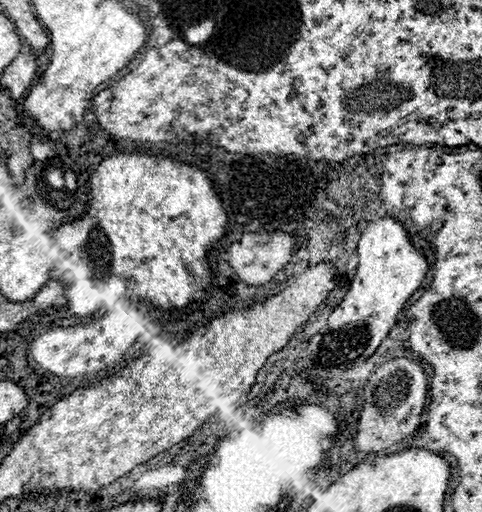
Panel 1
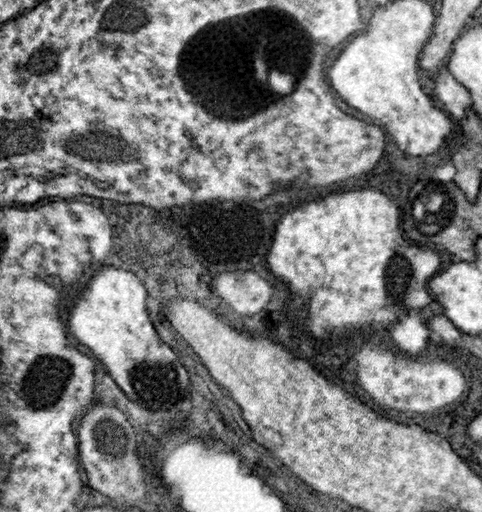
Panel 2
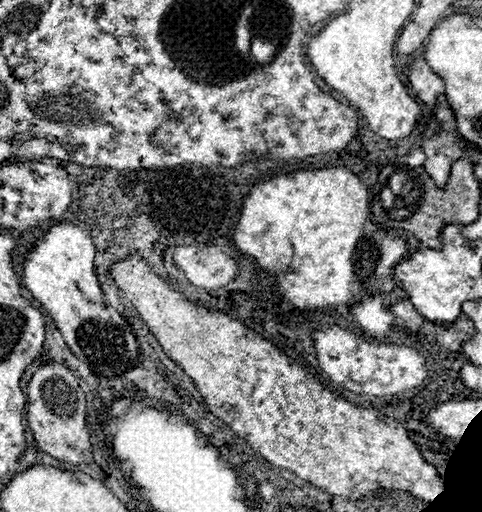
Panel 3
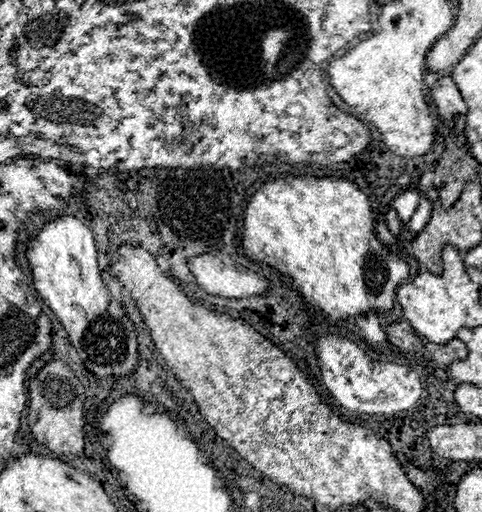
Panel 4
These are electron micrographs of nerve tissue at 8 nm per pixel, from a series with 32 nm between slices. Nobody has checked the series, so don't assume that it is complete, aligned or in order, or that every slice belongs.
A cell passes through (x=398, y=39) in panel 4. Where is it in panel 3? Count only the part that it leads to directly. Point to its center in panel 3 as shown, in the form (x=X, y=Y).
(x=355, y=54)

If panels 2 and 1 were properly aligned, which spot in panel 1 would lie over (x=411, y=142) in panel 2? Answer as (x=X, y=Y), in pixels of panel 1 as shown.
(x=69, y=115)

